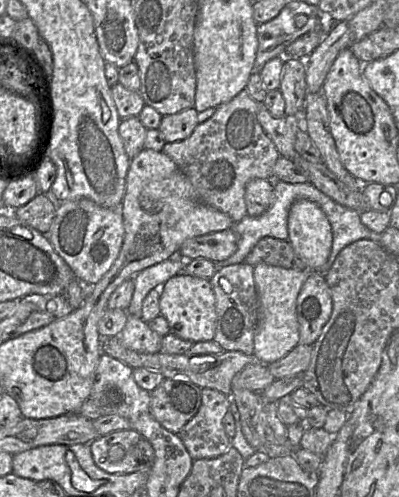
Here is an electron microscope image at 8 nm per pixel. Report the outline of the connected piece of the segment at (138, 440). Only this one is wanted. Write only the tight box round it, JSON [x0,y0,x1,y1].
[90,430,154,474]

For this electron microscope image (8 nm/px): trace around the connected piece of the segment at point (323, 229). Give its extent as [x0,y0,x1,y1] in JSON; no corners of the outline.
[288,200,332,272]

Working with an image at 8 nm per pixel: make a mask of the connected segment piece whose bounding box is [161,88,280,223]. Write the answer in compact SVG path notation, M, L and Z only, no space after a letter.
M245 88L229 102L216 107L214 114L198 124L187 139L165 143L161 150L188 177L196 199L227 214L234 223L247 214L246 184L255 178L277 180L273 168L280 154L257 119L260 104Z

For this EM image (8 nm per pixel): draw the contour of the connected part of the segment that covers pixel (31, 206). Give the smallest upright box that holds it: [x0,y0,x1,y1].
[14,192,60,236]

